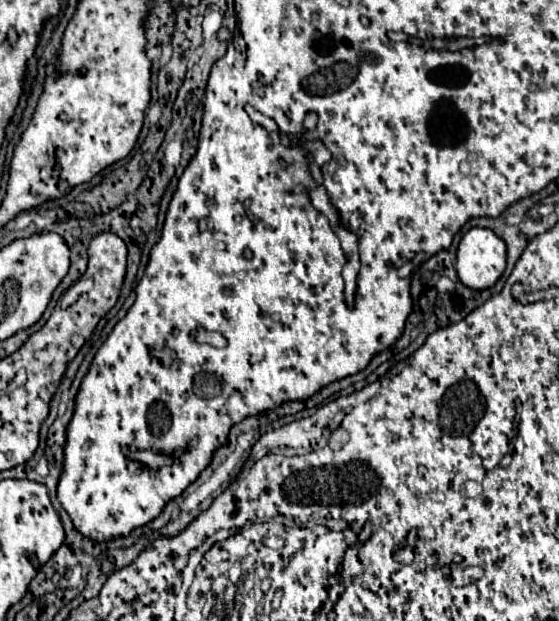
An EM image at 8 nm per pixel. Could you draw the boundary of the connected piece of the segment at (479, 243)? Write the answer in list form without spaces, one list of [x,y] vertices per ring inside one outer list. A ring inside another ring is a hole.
[[[470,228],[456,252],[456,272],[464,286],[492,288],[506,268],[506,244],[488,228]]]

